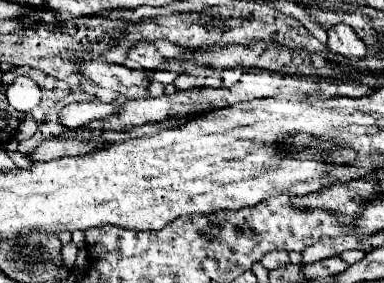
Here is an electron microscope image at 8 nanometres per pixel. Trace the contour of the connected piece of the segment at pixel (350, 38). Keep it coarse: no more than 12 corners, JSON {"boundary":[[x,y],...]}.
{"boundary":[[345,23],[329,29],[329,49],[361,59],[365,43]]}

